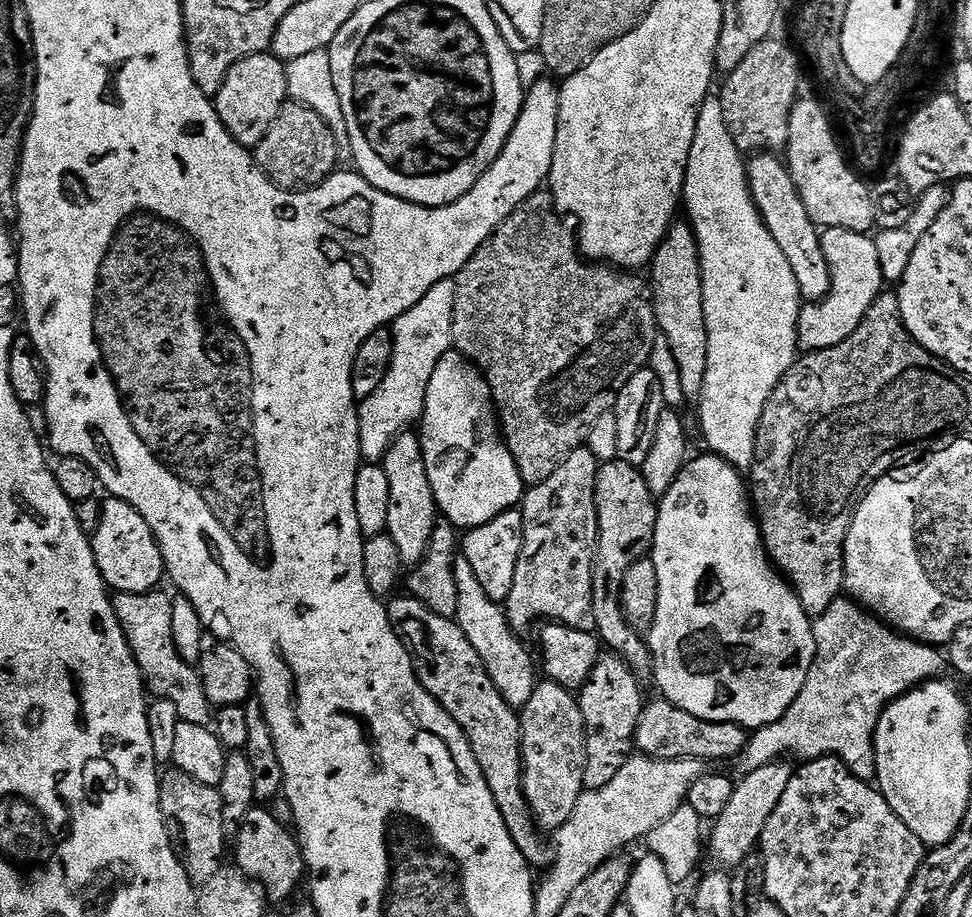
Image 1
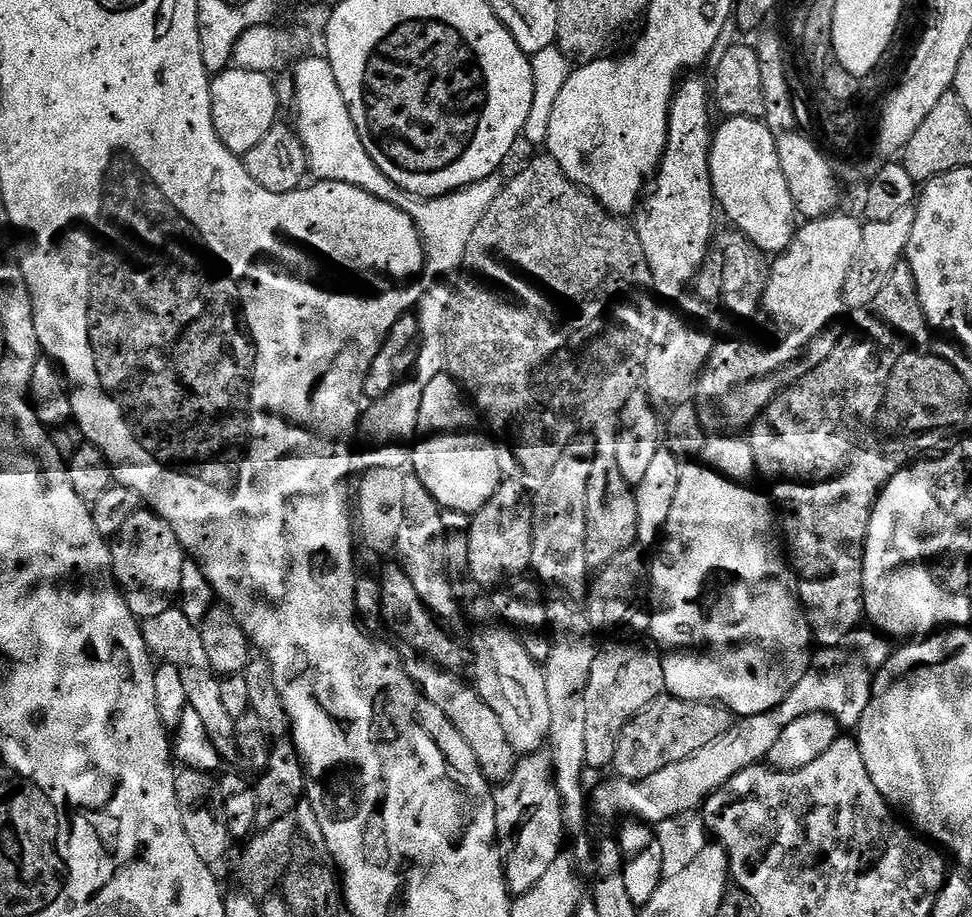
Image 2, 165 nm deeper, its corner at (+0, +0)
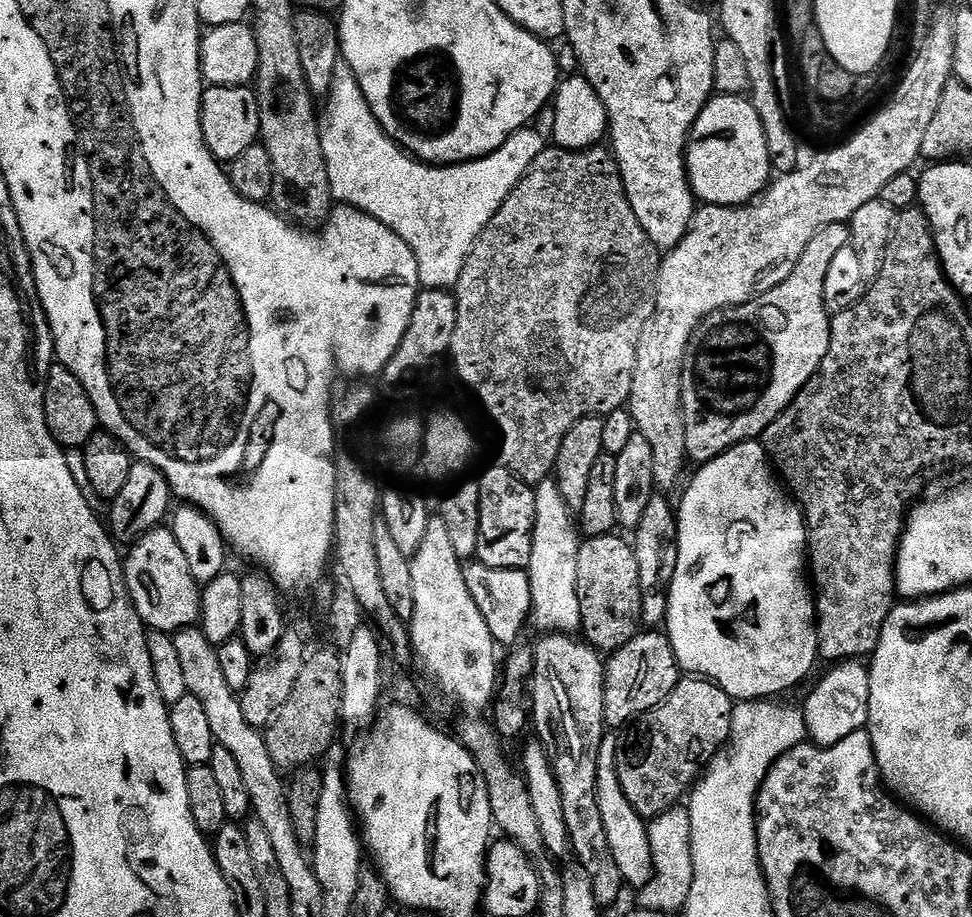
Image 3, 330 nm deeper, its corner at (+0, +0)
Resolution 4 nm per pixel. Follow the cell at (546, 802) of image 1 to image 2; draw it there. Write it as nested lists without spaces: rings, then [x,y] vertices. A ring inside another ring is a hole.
[[[547,751],[529,752],[516,762],[507,783],[494,792],[496,802],[496,839],[504,865],[504,877],[513,897],[534,890],[546,870],[562,855],[566,841],[564,811],[556,785],[556,770]]]

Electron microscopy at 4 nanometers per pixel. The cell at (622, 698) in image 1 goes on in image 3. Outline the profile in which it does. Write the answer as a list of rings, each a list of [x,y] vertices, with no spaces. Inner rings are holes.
[[[660,630],[641,631],[626,646],[607,657],[604,670],[605,721],[609,725],[627,725],[643,712],[657,708],[674,686],[678,686],[681,678],[682,669],[667,635]]]

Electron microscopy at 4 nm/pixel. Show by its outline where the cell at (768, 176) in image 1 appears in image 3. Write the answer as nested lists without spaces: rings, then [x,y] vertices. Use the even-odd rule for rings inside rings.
[[[716,94],[708,101],[708,105],[698,114],[692,134],[688,138],[686,159],[688,161],[688,181],[692,194],[697,201],[705,205],[717,204],[736,208],[740,204],[748,204],[755,200],[768,187],[774,176],[772,155],[766,142],[766,130],[762,126],[762,118],[758,118],[758,110],[751,99],[740,94]]]

